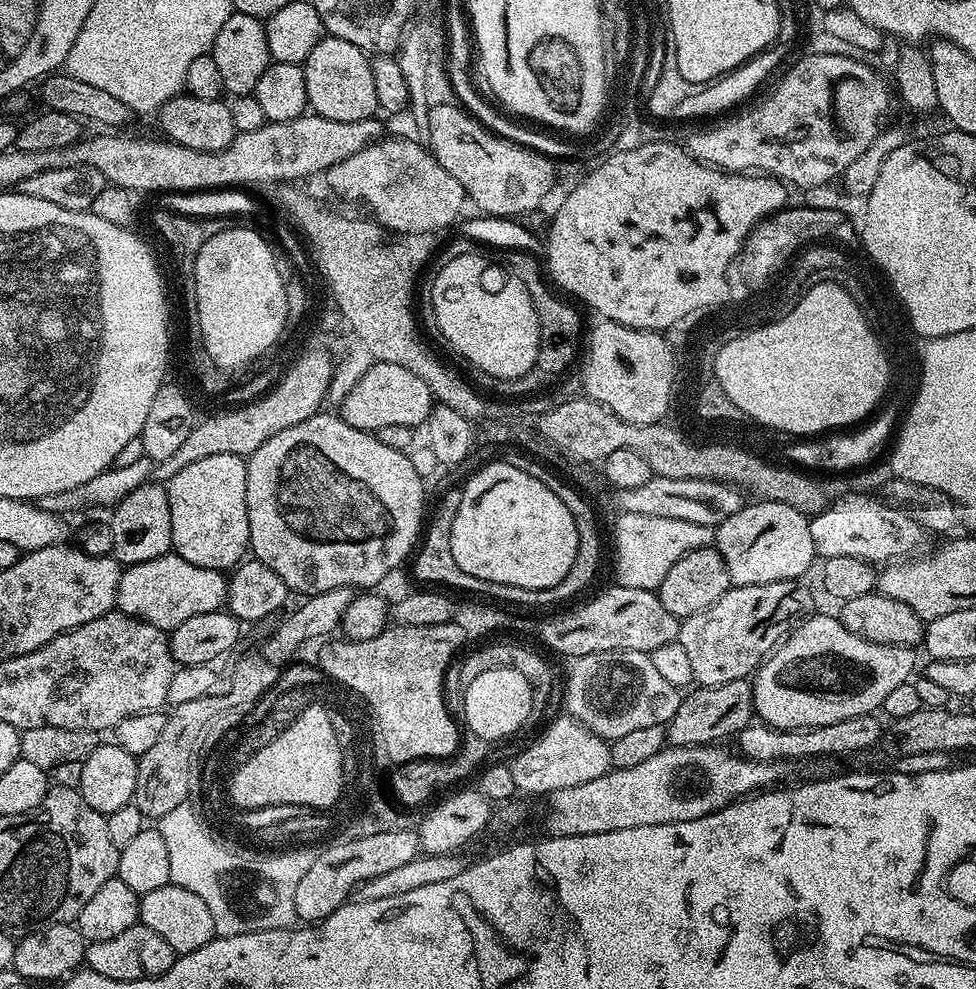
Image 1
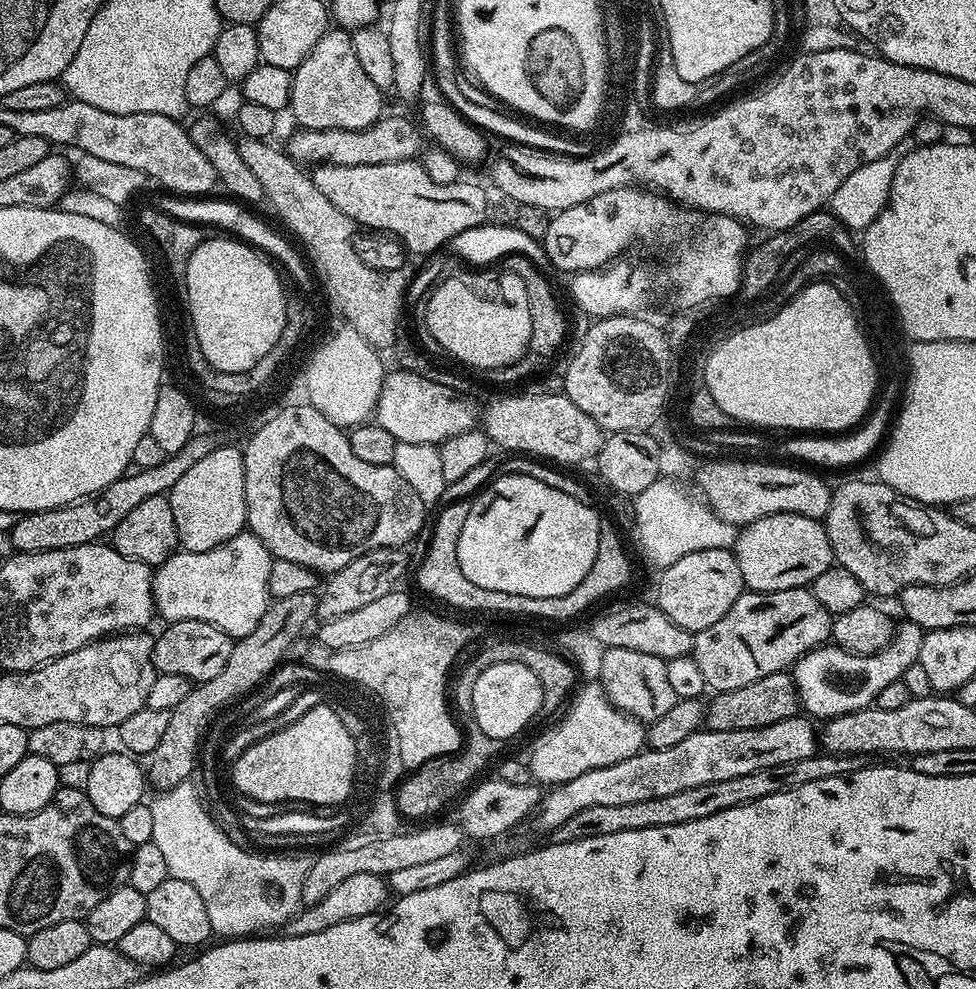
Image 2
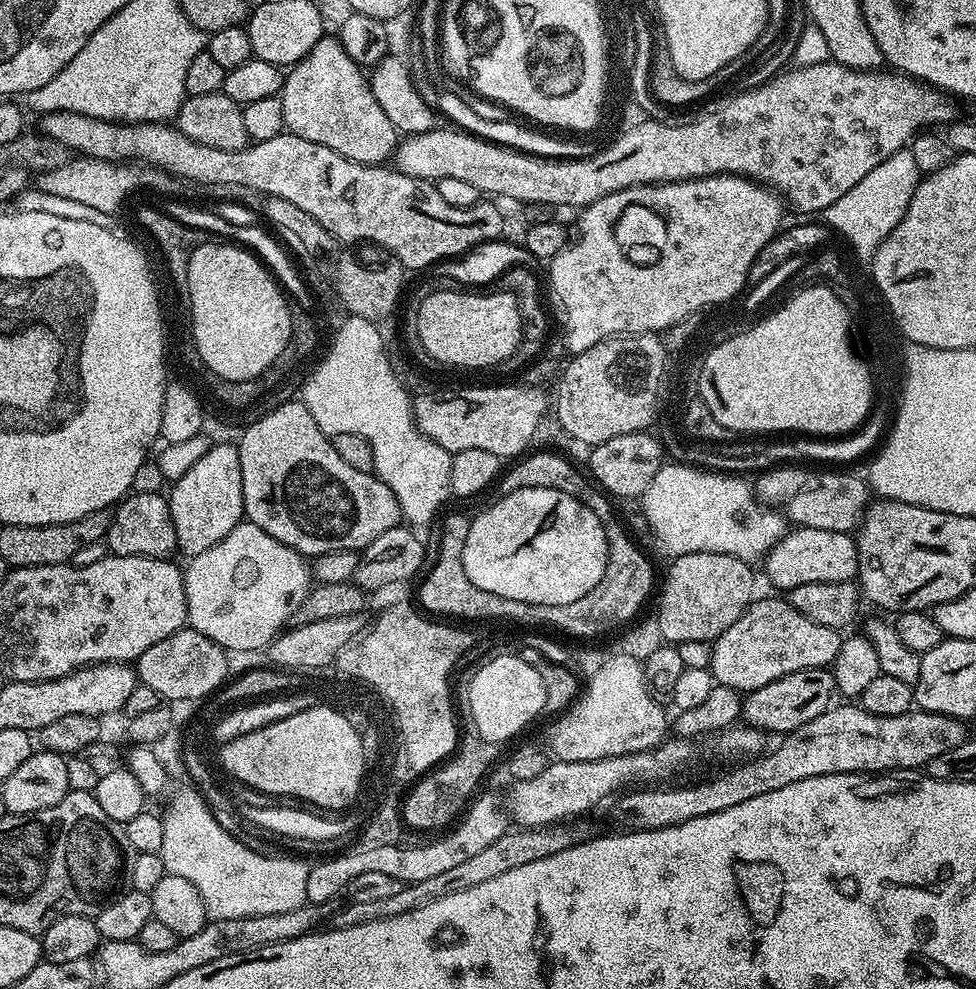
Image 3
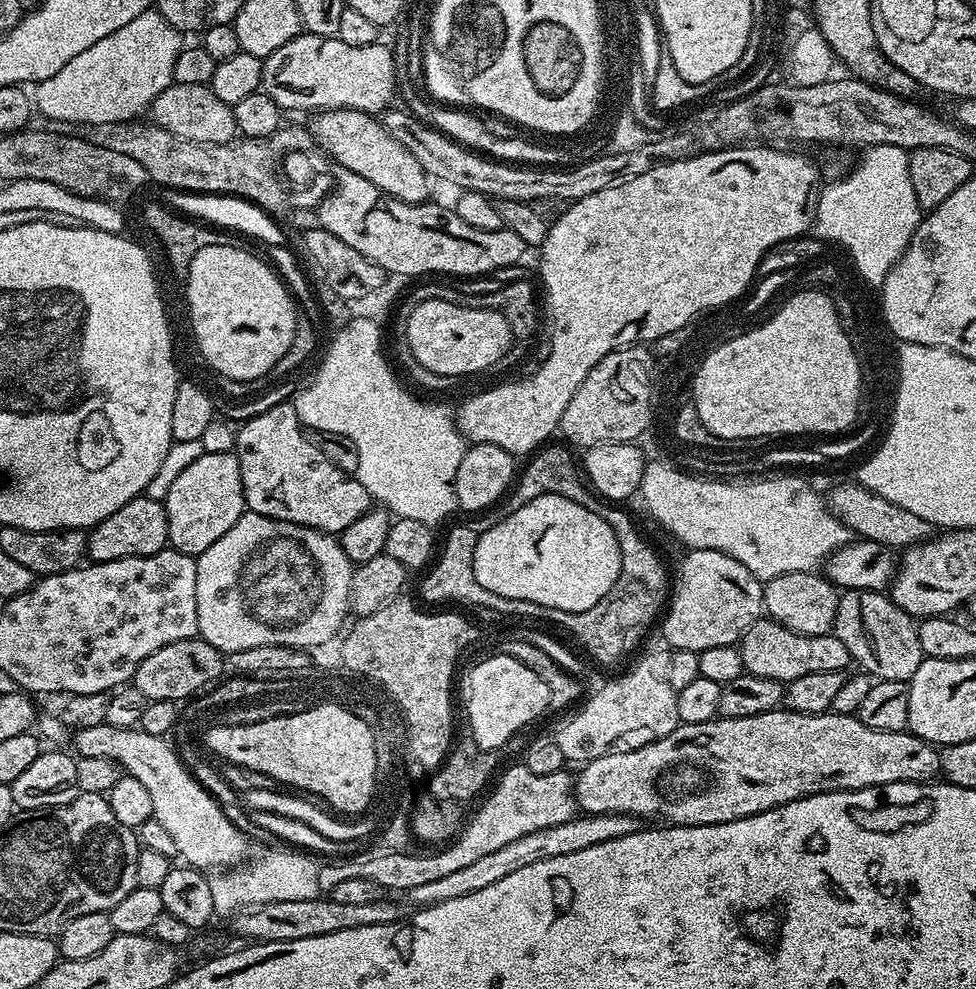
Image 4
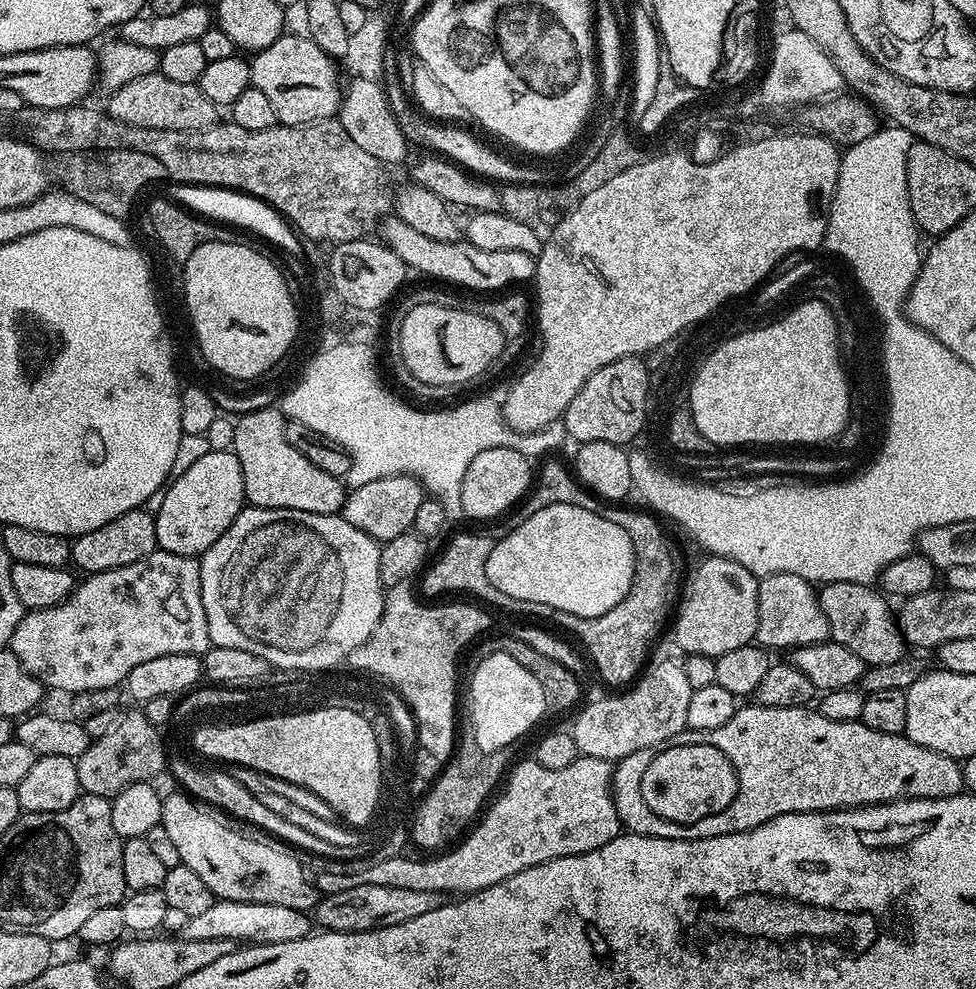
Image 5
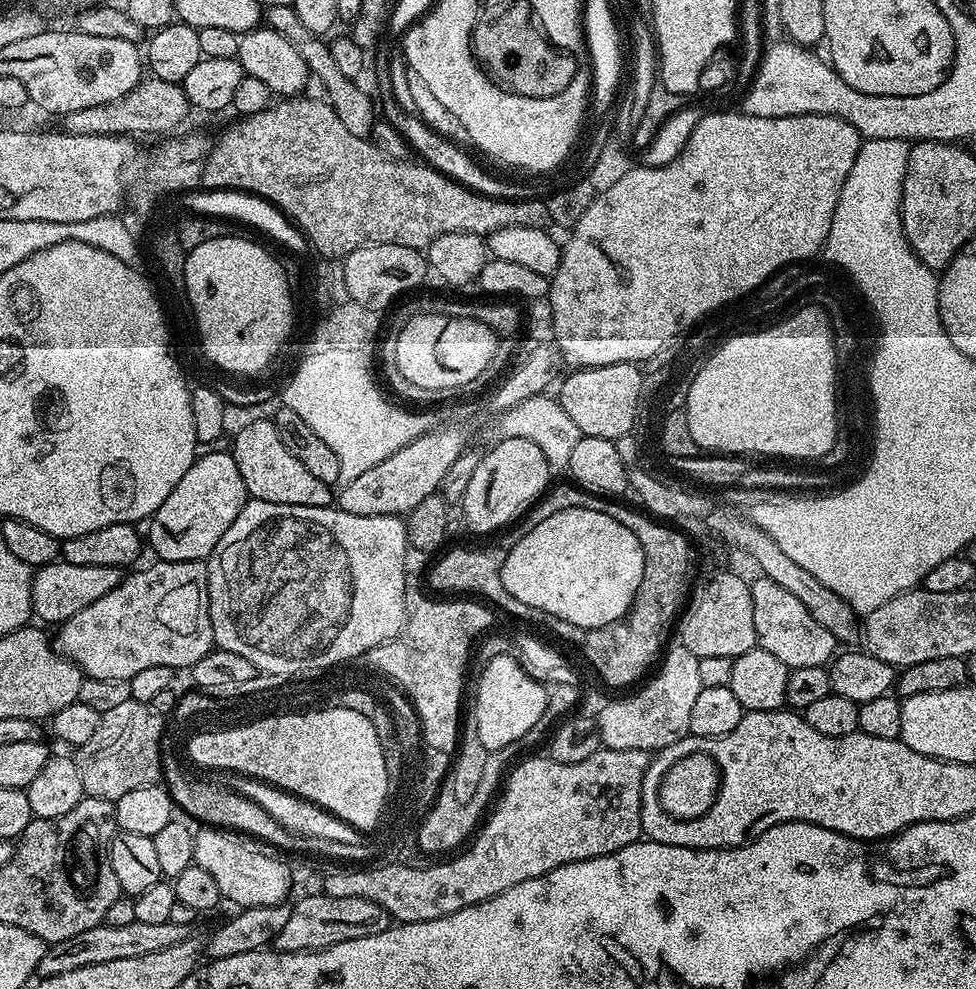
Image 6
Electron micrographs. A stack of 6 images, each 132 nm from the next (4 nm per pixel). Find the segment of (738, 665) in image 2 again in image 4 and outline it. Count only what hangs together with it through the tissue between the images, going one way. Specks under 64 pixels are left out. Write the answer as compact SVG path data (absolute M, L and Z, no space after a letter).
M761 618L752 624L750 630L744 635L744 639L739 641L738 647L747 675L774 678L781 682L802 678L802 674L818 674L822 670L844 672L847 664L850 664L846 646L837 636L798 634L771 618Z

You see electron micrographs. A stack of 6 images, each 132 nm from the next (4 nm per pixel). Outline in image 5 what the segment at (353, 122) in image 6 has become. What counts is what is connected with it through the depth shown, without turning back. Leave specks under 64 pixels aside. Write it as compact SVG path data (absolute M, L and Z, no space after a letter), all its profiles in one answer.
M360 77L349 79L340 97L338 119L342 130L350 134L350 139L362 150L366 150L366 154L379 160L381 165L400 163L403 165L409 159L408 139L402 134L394 114L388 108L388 94L384 91L383 83L366 81Z

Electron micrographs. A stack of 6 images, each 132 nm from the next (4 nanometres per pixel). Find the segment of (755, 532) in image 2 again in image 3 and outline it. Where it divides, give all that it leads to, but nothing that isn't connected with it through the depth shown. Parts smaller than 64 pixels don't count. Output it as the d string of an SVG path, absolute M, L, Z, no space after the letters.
M796 526L785 531L779 542L770 549L762 561L762 567L769 582L776 588L784 588L783 590L806 586L810 582L855 581L858 570L856 541L847 532Z

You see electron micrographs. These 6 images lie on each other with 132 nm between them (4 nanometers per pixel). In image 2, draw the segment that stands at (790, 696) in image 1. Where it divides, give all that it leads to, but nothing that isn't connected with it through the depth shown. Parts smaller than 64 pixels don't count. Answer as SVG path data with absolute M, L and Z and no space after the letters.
M904 622L889 644L875 656L854 654L835 646L821 646L801 656L791 669L801 709L812 718L831 718L875 705L879 692L890 686L890 682L904 679L907 668L919 661L924 634L925 629Z

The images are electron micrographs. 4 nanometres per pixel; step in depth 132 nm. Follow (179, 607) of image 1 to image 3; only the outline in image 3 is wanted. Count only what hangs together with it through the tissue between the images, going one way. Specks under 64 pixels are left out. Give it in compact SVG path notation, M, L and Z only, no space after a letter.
M247 522L236 524L226 538L187 563L183 574L188 624L232 654L267 649L314 587L312 569L302 553Z

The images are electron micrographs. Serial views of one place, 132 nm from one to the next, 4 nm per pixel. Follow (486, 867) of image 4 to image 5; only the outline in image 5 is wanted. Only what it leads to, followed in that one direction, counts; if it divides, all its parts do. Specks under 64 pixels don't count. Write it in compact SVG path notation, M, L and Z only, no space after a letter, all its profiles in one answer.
M363 884L350 886L350 890L342 890L342 894L323 897L314 909L314 920L321 929L330 932L369 932L386 926L398 926L398 922L410 922L410 918L430 914L430 910L442 907L445 902L446 896L442 892L402 890L398 886Z

